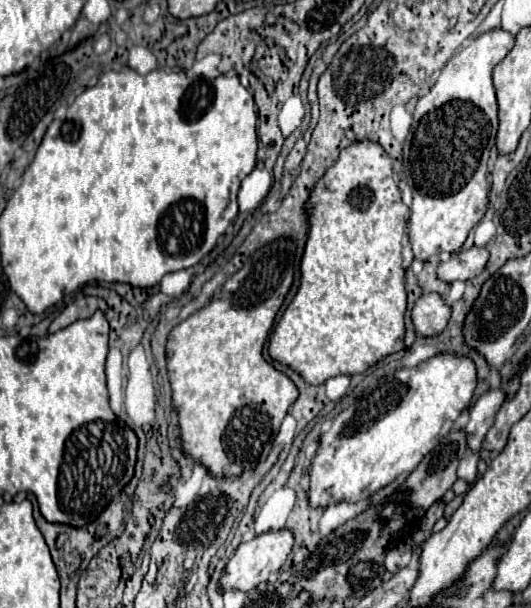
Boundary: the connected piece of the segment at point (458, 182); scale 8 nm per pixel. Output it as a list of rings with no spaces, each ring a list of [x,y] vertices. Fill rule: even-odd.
[[[492,29],[478,35],[468,47],[462,49],[462,53],[444,65],[438,81],[432,85],[428,95],[418,99],[414,123],[404,151],[406,183],[412,189],[414,197],[410,207],[410,245],[414,259],[418,261],[426,261],[428,257],[440,255],[444,251],[458,251],[464,245],[470,229],[484,217],[488,209],[486,165],[498,131],[498,105],[492,85],[492,69],[510,53],[512,47],[514,35],[504,29]]]

